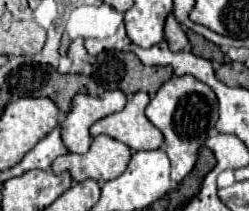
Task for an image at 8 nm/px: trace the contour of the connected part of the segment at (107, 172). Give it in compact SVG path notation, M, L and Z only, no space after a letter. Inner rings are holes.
M97 136L85 154L65 154L53 162L53 172L71 172L73 182L83 182L93 178L97 182L107 182L121 176L131 160L131 150L123 142L111 136Z

